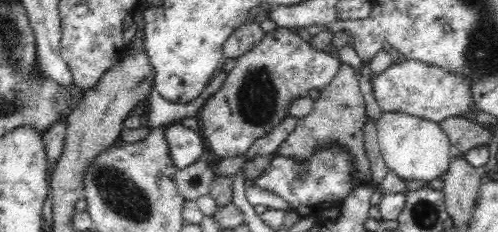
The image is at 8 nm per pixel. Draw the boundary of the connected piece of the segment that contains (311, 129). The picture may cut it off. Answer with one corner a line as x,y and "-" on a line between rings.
342,63
334,81
320,91
320,97
318,97
318,101
314,101
314,109
310,111
310,115
306,115
304,119
300,119
296,123
296,129
288,135
288,139
280,145
278,151
282,157
292,157
294,161
304,161
316,149
328,147
332,143
344,145
344,149
348,149
350,161
354,163
358,179
364,183
366,181
370,183
372,181
370,161
366,157
364,139
362,139
364,117
366,117
366,105
364,105
364,99
360,93
360,75
356,75
348,63

